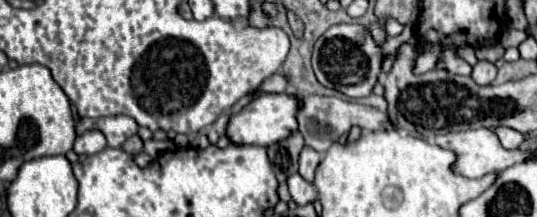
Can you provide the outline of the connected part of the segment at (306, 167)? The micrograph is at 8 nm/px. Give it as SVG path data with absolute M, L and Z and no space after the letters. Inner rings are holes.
M303 147L301 157L299 157L299 175L301 175L305 181L313 183L315 171L317 171L319 163L321 163L321 153L317 153L317 151L311 149L311 147Z

